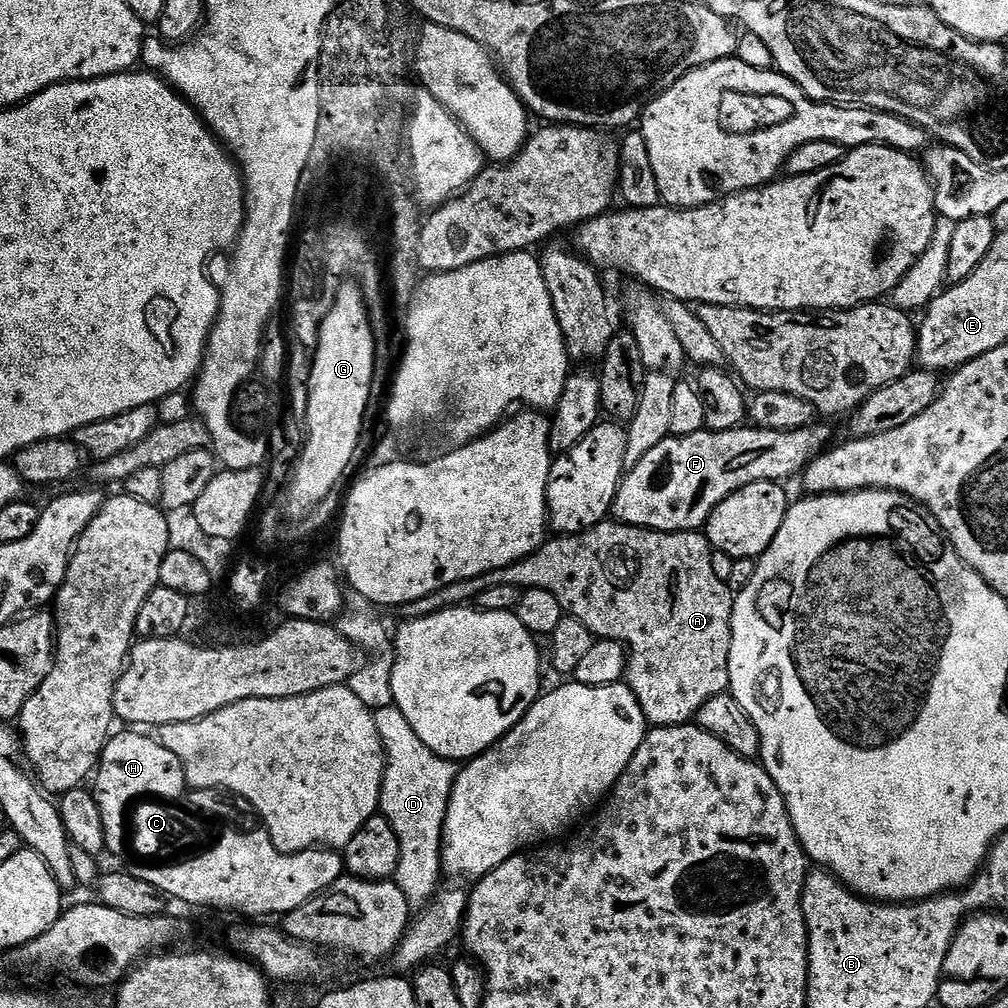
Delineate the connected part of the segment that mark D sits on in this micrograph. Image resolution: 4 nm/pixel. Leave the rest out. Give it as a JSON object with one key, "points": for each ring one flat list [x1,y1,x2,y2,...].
{"points":[[391,706,376,710,374,715,378,726,378,738,382,738,384,743,384,777,378,812,386,818,386,822,390,822,390,826,394,826,394,834,398,834,400,857,398,858,398,870,394,877,396,885,402,890,402,894,406,894,408,905,420,910,431,904,432,897,436,895,442,884,440,881,440,876,442,877,440,862,442,834,448,814,448,803,456,782,458,764,455,760,447,760,434,754,434,750,430,750,430,746,426,746,426,742,422,742,422,738,414,734,414,726,406,722,406,714,402,714,402,710]]}

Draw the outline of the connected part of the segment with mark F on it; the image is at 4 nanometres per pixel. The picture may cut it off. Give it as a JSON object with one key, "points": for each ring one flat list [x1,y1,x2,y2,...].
{"points":[[813,422,808,427,802,430,766,430,765,428,757,428,755,426,741,426,738,428,731,428,725,432,695,432,689,436,674,436,669,435,667,440,658,442,658,446,654,446,654,450,650,450,650,454,646,454,646,458,642,458,642,462,631,465,627,469,626,475,620,482,620,489,616,491,616,501,612,503,611,515,615,517,619,523,630,524,634,527,648,528,651,531,660,532,695,532,703,529,707,525,710,514,714,514,714,510,722,503,727,496,734,494,738,490,742,490,742,486,750,486,754,482,762,482,763,480,774,480,777,482,787,481,787,476,803,473,807,468,808,463,829,445,833,443,832,428,828,422]]}

